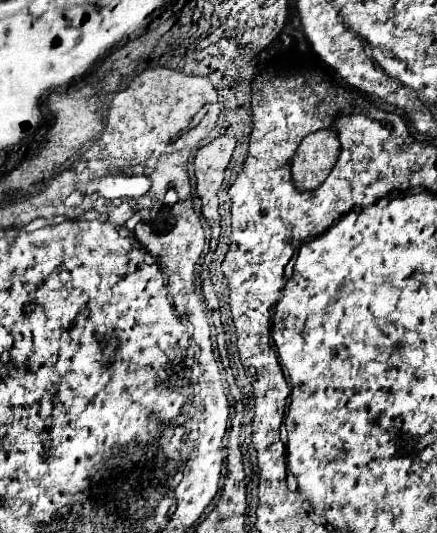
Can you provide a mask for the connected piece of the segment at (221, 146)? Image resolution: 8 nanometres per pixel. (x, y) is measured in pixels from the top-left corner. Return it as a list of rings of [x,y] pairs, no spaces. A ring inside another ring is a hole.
[[[219,136],[213,142],[199,148],[195,156],[195,178],[197,178],[197,196],[201,198],[201,212],[213,230],[211,246],[217,246],[219,234],[219,214],[217,214],[217,190],[223,184],[225,168],[231,160],[235,148],[235,138]]]

